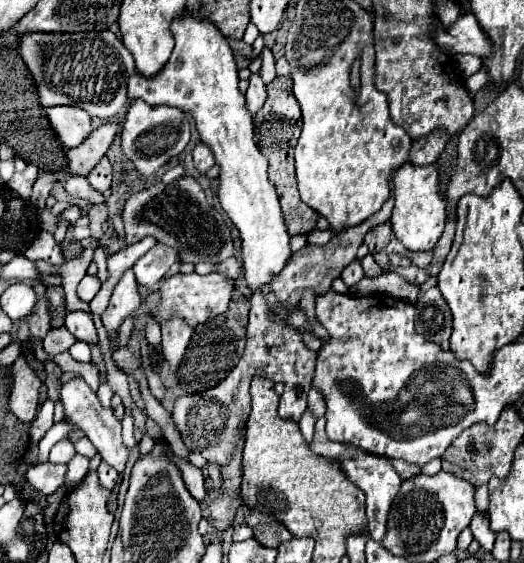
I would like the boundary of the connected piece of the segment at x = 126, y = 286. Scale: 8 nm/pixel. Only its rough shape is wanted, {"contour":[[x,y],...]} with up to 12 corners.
{"contour":[[123,272],[101,316],[111,342],[141,306],[135,272]]}

